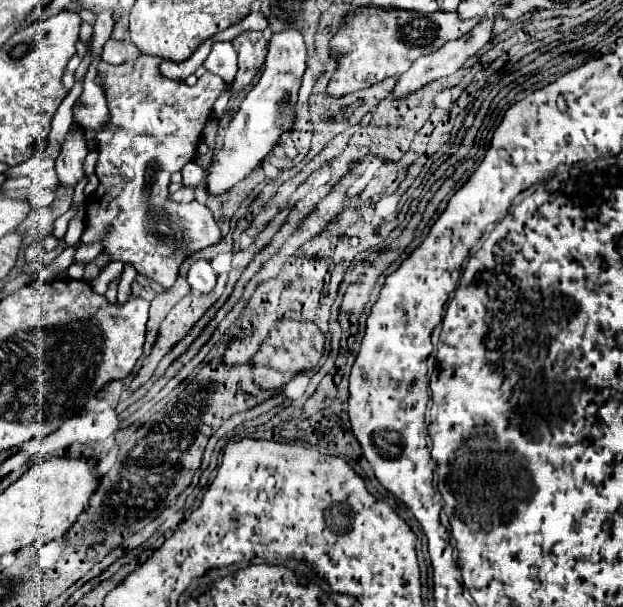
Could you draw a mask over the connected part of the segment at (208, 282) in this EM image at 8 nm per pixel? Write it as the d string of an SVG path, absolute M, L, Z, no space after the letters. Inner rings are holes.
M197 260L187 272L187 282L193 294L207 294L215 286L215 272L207 260Z

